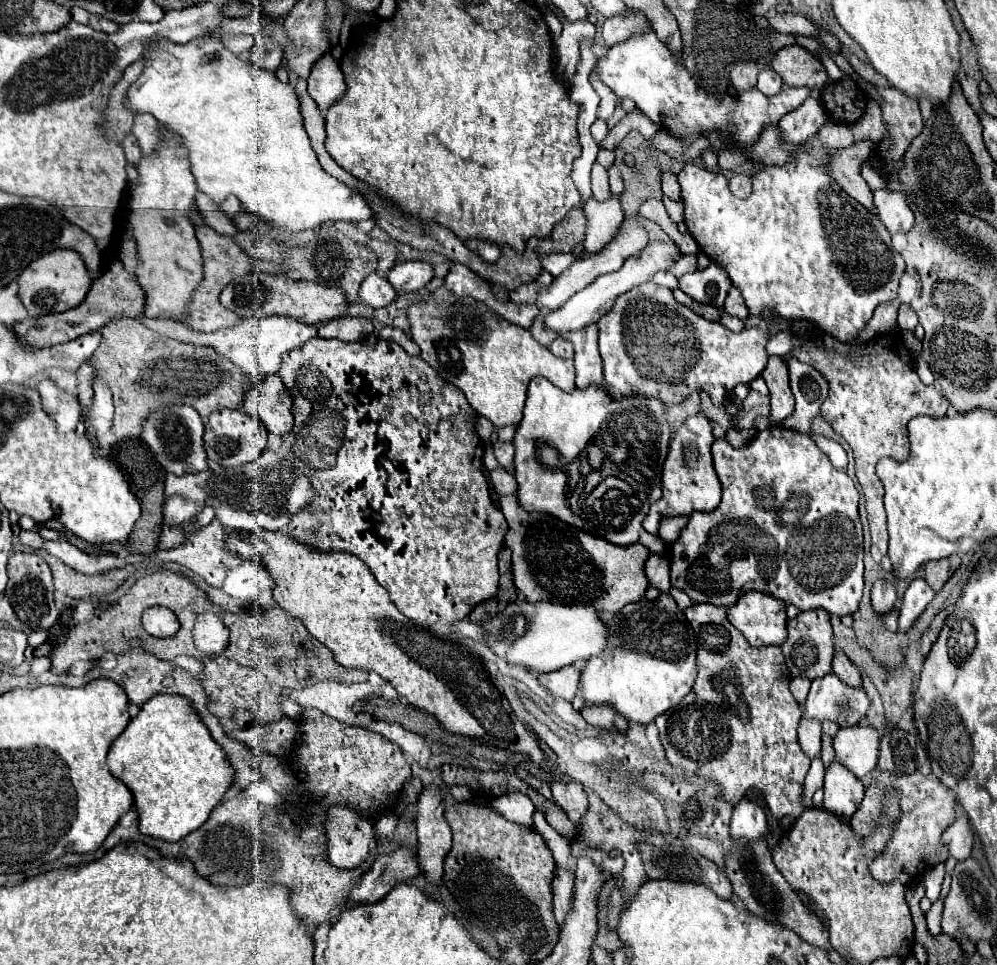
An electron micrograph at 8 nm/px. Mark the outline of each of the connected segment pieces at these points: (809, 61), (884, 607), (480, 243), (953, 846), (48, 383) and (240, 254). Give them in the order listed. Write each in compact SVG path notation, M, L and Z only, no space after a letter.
M791 45L781 49L771 67L783 77L783 81L791 87L809 87L809 89L823 89L827 83L827 71L823 63L807 49L799 45Z
M877 579L873 583L873 591L871 591L871 599L873 599L873 607L879 613L887 613L893 609L895 601L897 601L897 593L895 593L895 585L893 581L885 581L885 579Z
M467 239L465 241L467 247L471 247L471 251L475 251L477 255L481 255L487 263L495 263L501 255L501 247L491 243L491 241L483 241L483 239Z
M959 817L945 833L943 833L943 843L949 847L949 853L963 861L971 855L971 849L973 849L973 839L975 839L975 833L971 829L971 823L967 817Z
M43 379L37 389L41 393L45 411L53 415L59 431L75 429L79 419L83 417L83 405L79 403L79 399L57 387L57 383L51 379Z
M199 225L195 227L197 231L197 239L199 239L199 247L201 247L201 255L203 255L203 281L199 283L199 287L195 289L191 301L189 301L189 315L183 319L183 323L193 329L193 331L203 331L203 333L211 333L211 331L219 331L219 329L227 329L227 327L235 327L239 323L249 323L249 337L255 335L257 331L258 319L255 317L239 317L237 313L225 309L219 303L219 293L227 287L227 283L231 283L235 277L239 275L247 275L253 271L253 259L235 243L233 237L229 235L221 235L215 229L211 229L209 225Z

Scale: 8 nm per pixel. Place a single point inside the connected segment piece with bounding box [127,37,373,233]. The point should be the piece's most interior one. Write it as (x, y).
(244, 130)

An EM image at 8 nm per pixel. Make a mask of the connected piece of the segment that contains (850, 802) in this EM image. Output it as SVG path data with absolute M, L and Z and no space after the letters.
M837 759L825 769L823 789L825 789L823 809L843 817L851 817L857 811L865 791L861 779L855 779L855 775Z

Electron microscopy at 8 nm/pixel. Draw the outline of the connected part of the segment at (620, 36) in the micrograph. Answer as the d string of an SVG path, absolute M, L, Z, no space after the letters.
M629 11L629 15L623 13L611 19L605 19L601 25L601 37L607 47L623 43L633 35L641 35L649 31L651 31L651 23L645 19L643 13L635 13L635 11Z

